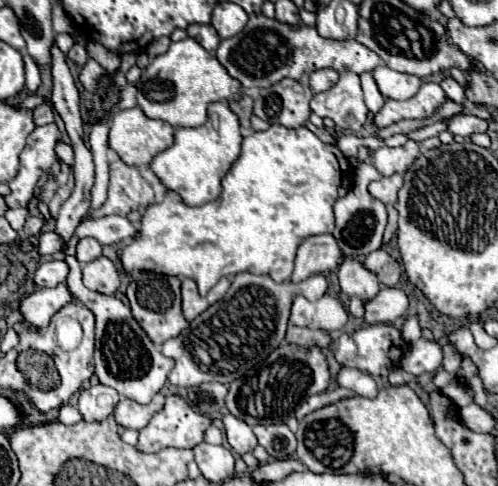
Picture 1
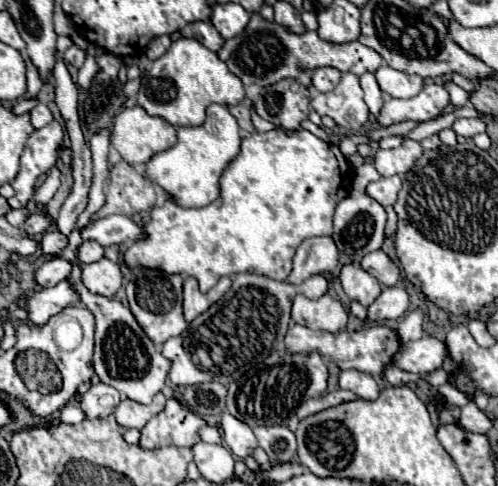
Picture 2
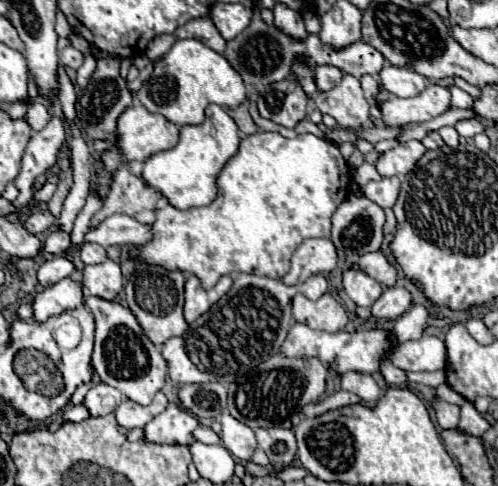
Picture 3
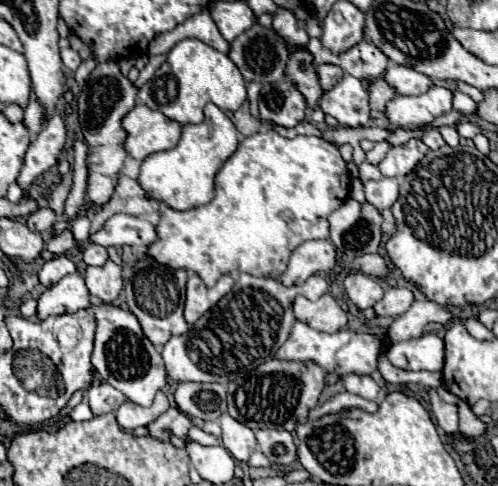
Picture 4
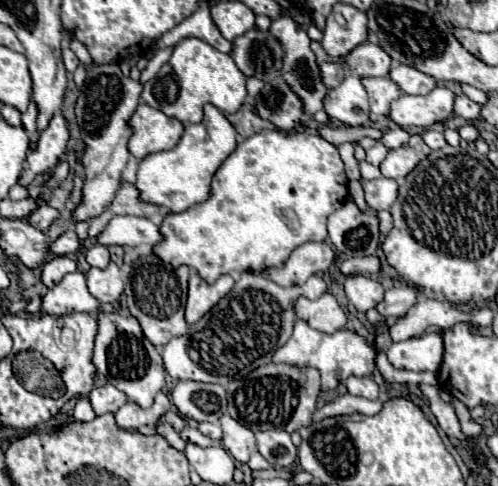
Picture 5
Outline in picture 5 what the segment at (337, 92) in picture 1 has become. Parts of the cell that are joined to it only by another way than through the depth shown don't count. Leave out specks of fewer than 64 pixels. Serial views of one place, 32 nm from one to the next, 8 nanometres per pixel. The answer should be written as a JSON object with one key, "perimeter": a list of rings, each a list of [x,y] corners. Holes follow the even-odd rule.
{"perimeter":[[[346,76],[340,86],[332,88],[324,98],[324,112],[346,126],[368,124],[368,94],[360,78]]]}

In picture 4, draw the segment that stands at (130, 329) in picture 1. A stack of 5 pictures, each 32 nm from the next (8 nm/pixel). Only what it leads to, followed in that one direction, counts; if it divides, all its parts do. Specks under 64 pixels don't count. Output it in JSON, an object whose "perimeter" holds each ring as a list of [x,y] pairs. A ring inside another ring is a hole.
{"perimeter":[[[92,300],[90,308],[96,316],[96,340],[94,340],[92,366],[96,368],[96,372],[104,382],[118,388],[128,400],[140,406],[150,406],[156,392],[162,390],[166,384],[166,368],[160,352],[144,336],[136,316],[130,310],[124,310],[114,304],[104,304],[98,300]]]}

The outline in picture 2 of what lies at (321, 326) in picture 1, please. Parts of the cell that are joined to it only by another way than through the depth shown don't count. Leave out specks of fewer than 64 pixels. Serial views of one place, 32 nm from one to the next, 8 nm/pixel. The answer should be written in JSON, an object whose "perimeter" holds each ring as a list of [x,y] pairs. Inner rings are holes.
{"perimeter":[[[324,294],[320,300],[296,296],[292,306],[292,320],[312,330],[340,332],[348,322],[348,312],[342,308],[340,300],[332,298],[330,294]]]}

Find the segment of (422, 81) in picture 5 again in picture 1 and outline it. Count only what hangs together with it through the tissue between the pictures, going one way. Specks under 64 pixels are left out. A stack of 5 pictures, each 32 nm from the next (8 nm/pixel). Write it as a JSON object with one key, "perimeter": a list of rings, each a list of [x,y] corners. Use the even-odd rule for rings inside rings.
{"perimeter":[[[378,66],[372,72],[374,82],[378,84],[378,90],[384,98],[394,98],[394,100],[408,100],[412,98],[418,88],[420,88],[420,78],[404,72],[396,72],[388,66]]]}

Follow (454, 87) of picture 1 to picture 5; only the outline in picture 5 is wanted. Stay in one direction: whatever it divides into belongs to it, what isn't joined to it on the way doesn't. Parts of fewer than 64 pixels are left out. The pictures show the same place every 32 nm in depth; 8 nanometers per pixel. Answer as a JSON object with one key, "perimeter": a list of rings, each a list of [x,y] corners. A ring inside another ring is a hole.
{"perimeter":[[[458,94],[454,100],[454,112],[464,120],[478,120],[480,118],[480,106],[472,102],[468,96]]]}

